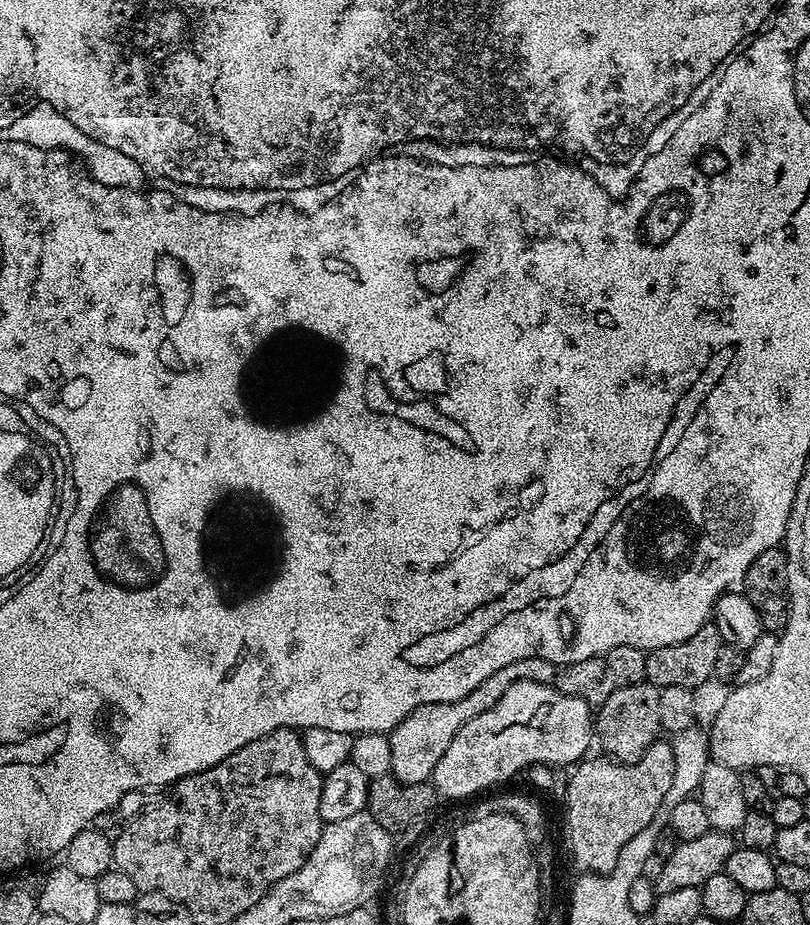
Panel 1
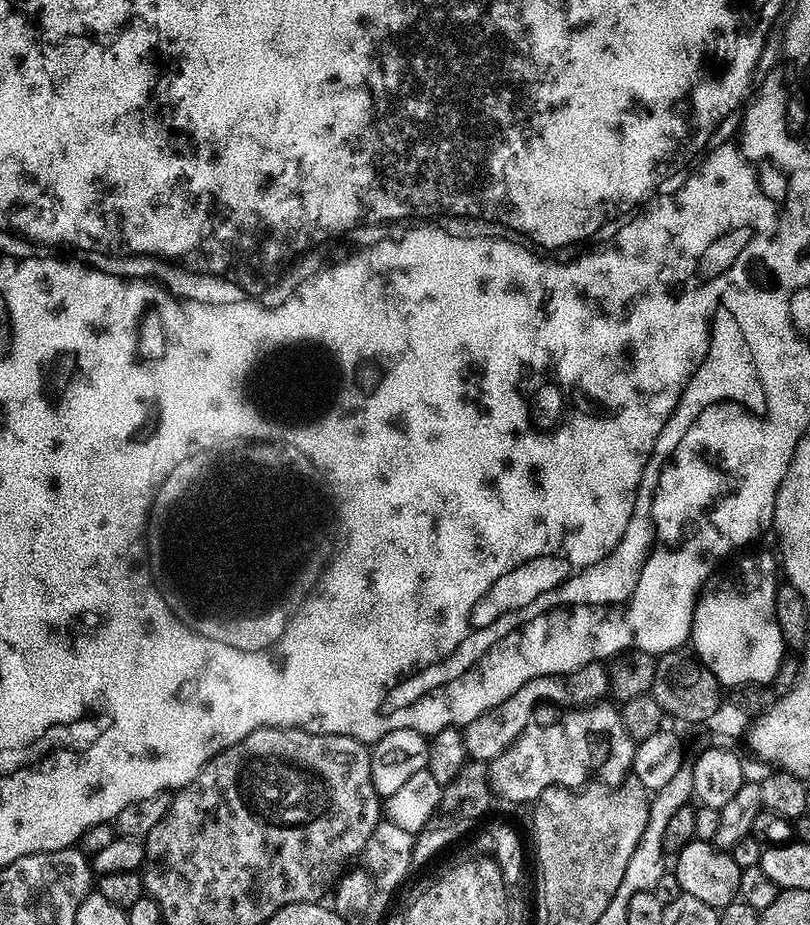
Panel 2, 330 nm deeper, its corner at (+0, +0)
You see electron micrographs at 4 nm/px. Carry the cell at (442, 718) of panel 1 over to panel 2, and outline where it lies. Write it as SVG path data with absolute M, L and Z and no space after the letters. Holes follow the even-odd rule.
M603 663L587 664L565 676L535 676L526 686L521 686L506 698L506 702L498 702L494 710L486 710L486 714L478 714L474 722L463 725L462 731L466 750L474 760L490 762L498 758L520 737L522 730L526 730L533 723L536 707L539 704L553 704L559 710L586 708L590 704L601 703L609 695L608 669Z

